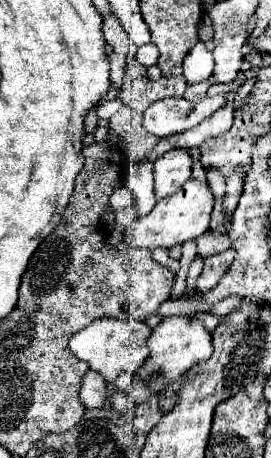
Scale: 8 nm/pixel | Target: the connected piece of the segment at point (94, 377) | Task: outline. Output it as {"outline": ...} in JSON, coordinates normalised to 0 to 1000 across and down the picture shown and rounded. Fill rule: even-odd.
{"outline":[[[321,810],[306,832],[299,832],[299,880],[321,893],[358,893],[380,884],[387,876],[387,828],[351,814],[351,810]]]}

